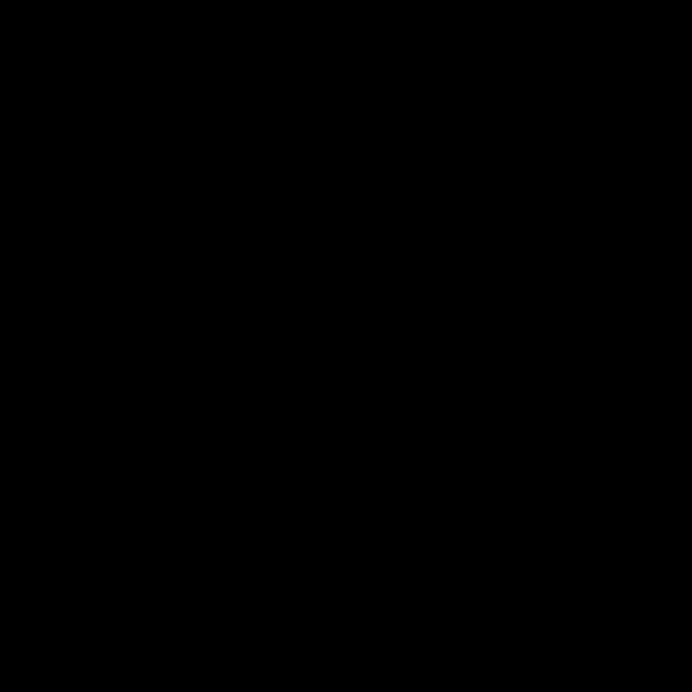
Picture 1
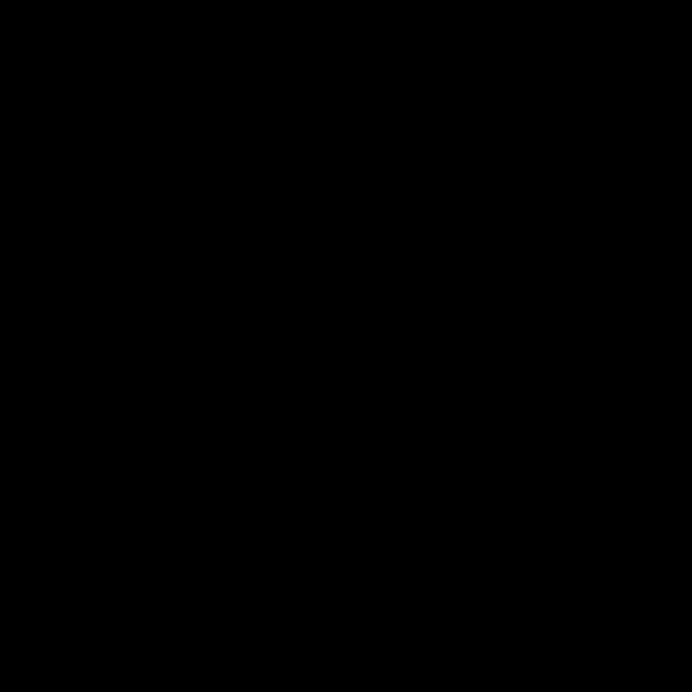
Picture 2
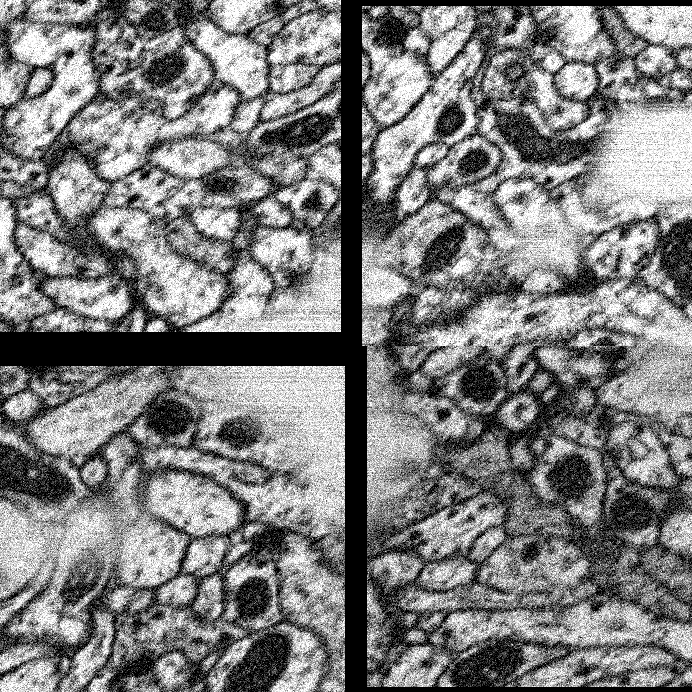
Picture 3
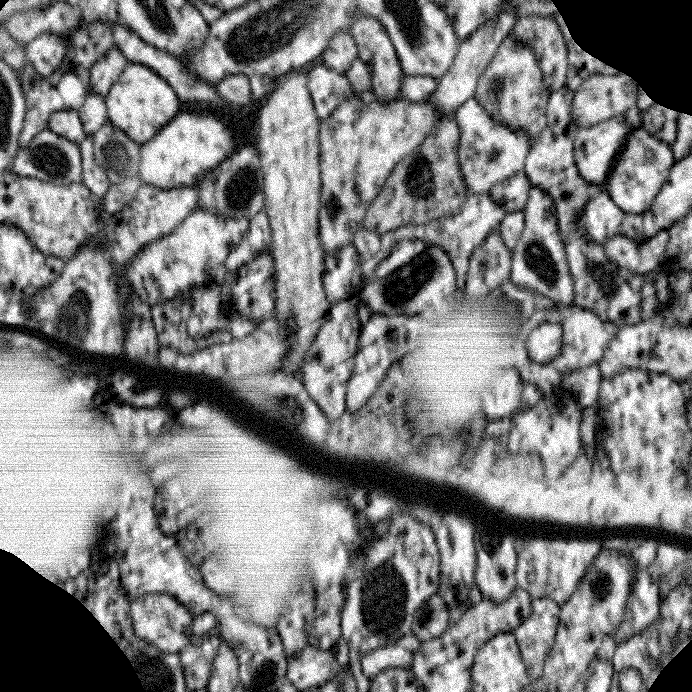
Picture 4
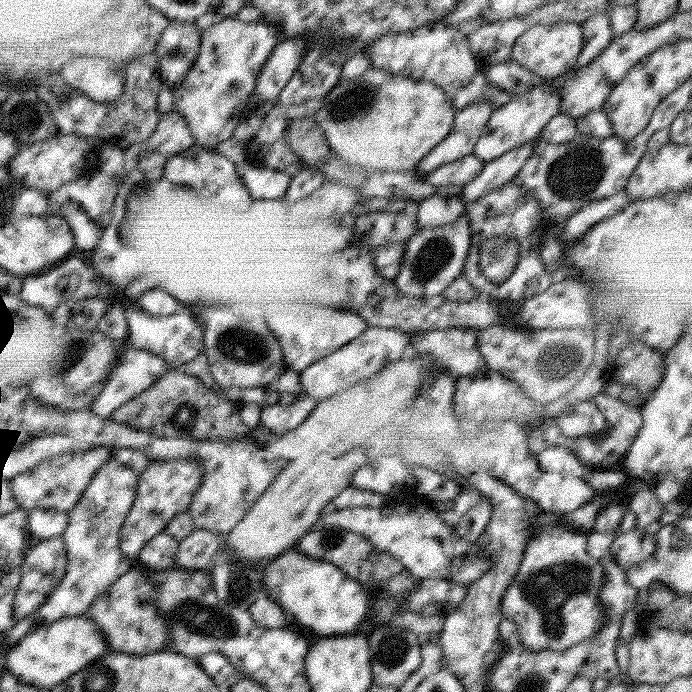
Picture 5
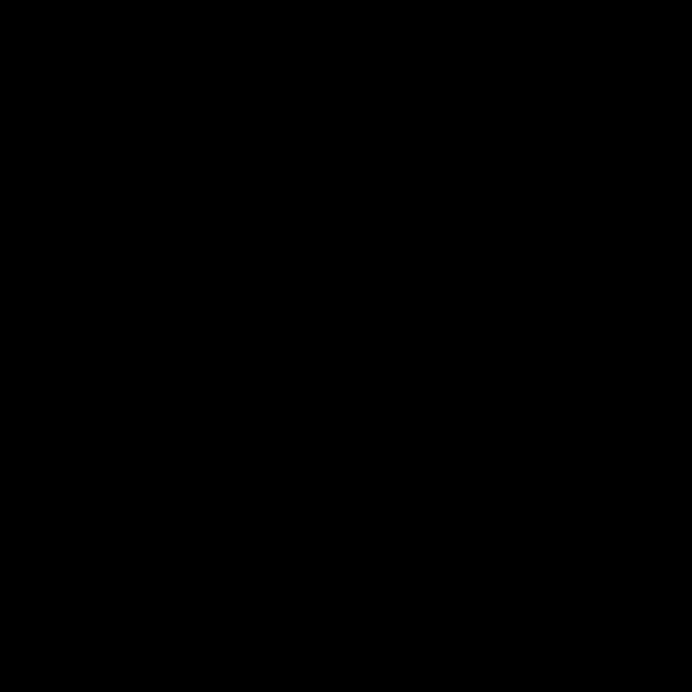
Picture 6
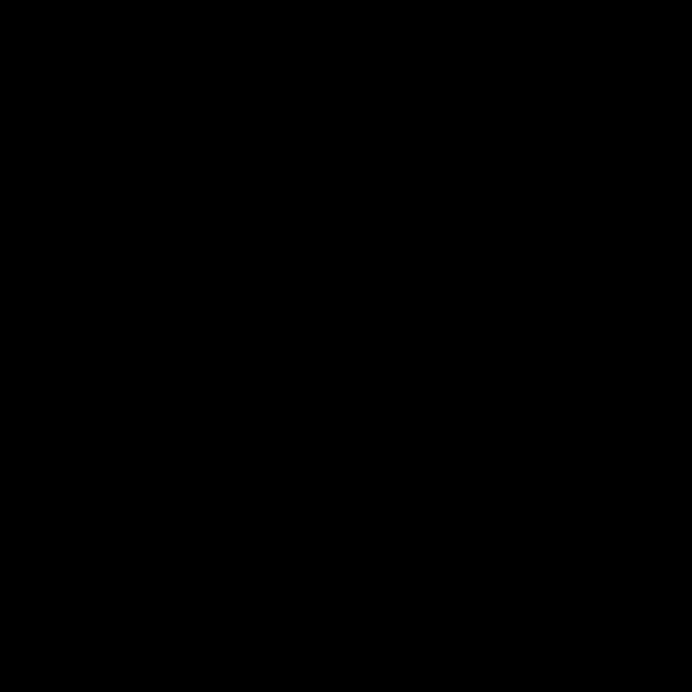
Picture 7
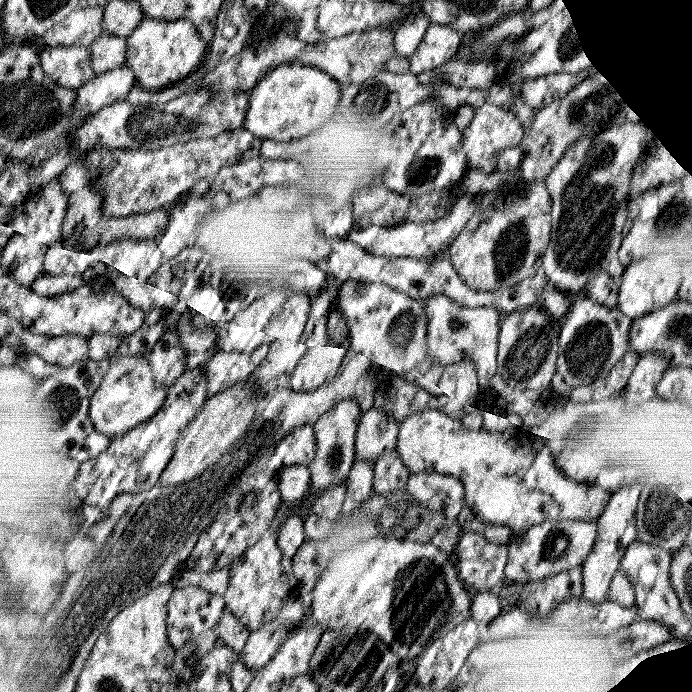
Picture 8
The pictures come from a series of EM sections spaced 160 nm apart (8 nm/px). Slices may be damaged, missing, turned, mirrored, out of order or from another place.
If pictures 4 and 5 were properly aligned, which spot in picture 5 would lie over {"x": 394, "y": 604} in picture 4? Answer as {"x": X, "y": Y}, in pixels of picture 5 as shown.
{"x": 575, "y": 160}

